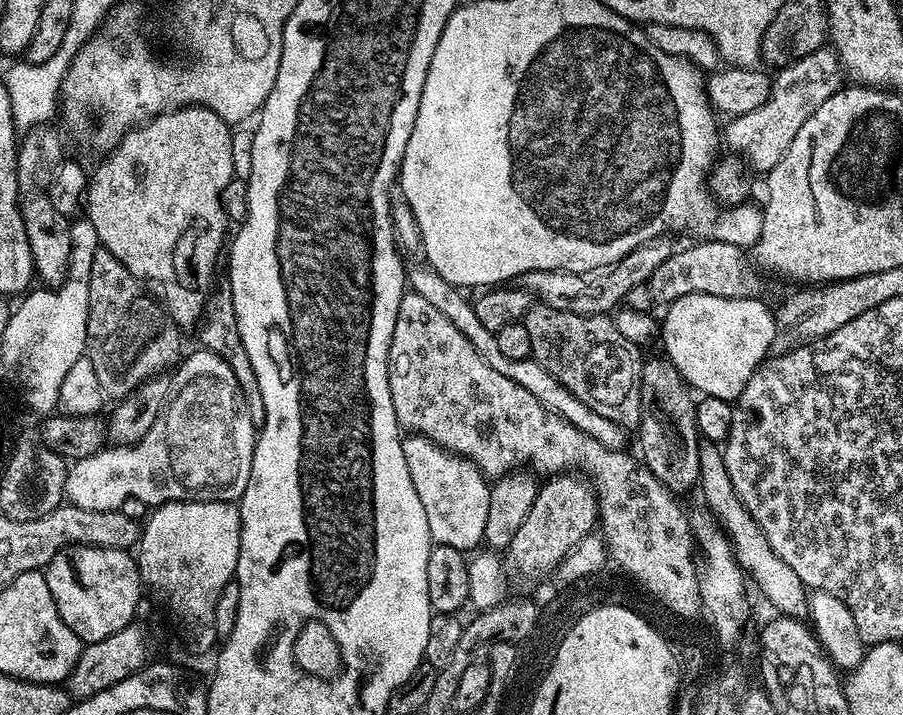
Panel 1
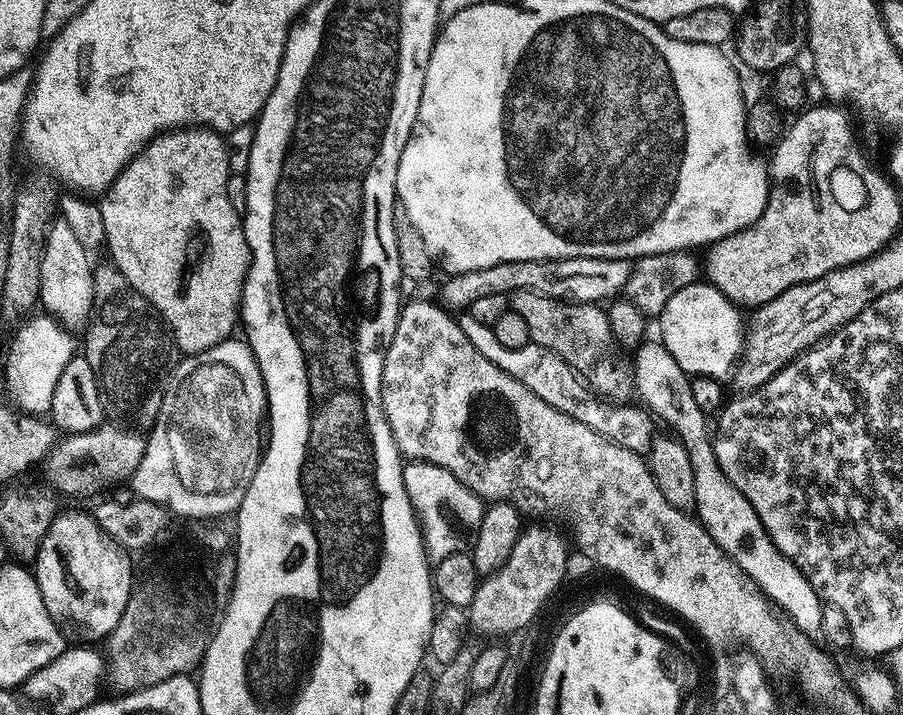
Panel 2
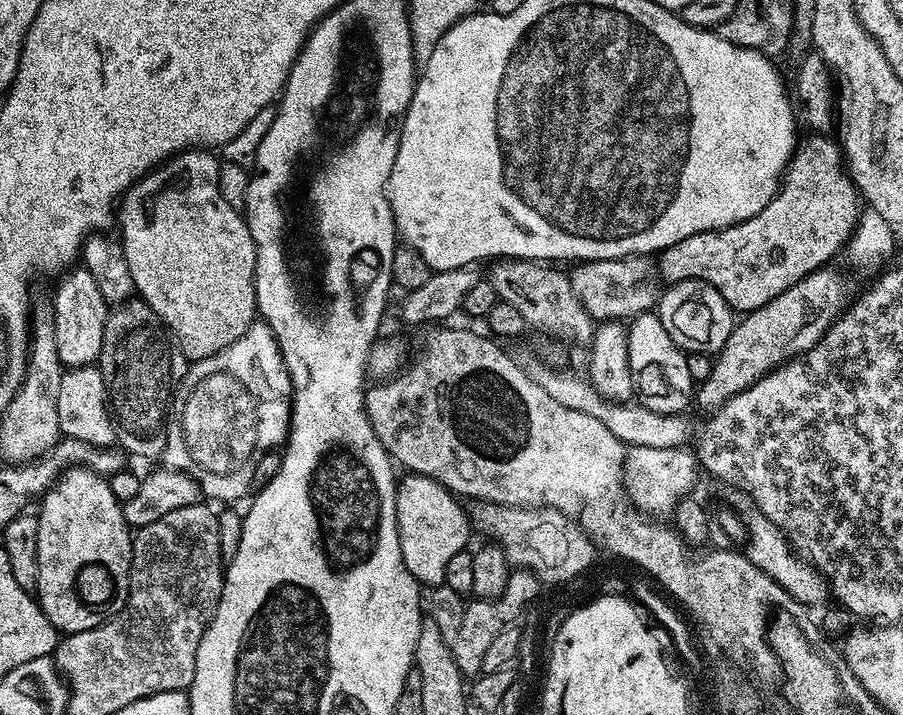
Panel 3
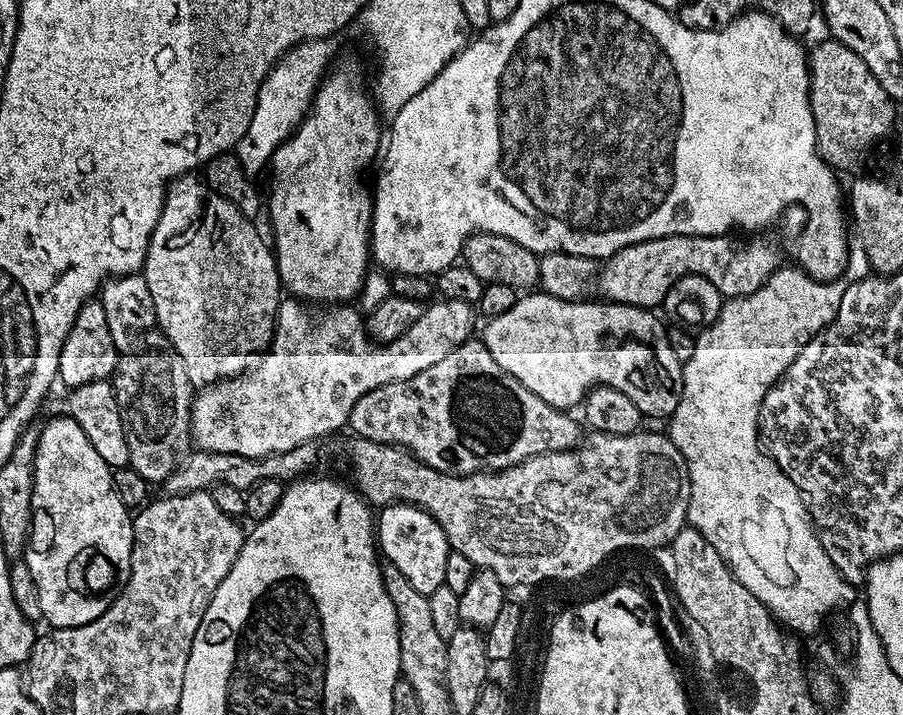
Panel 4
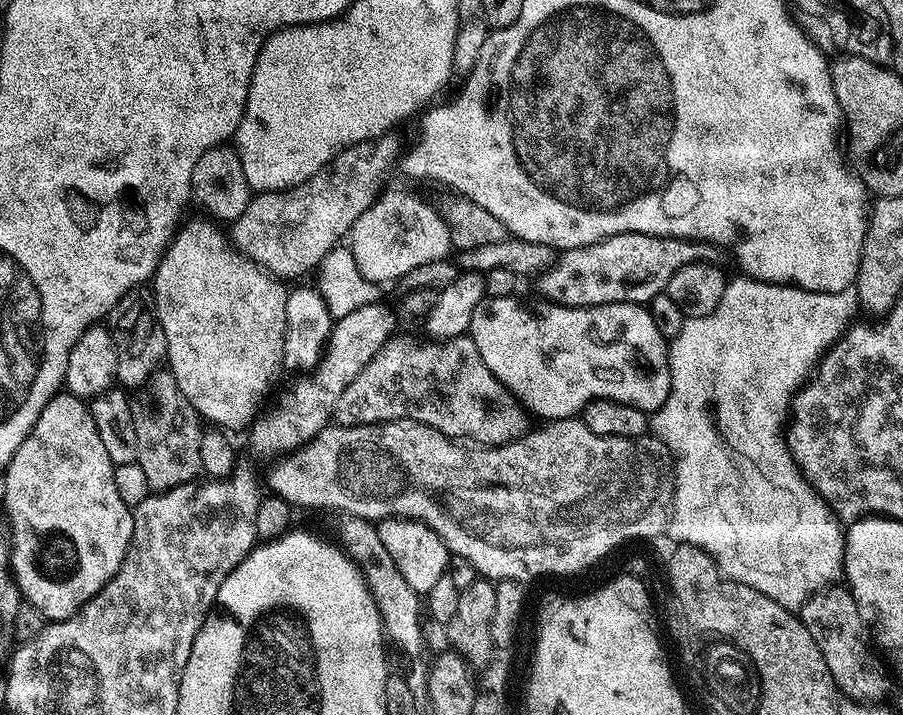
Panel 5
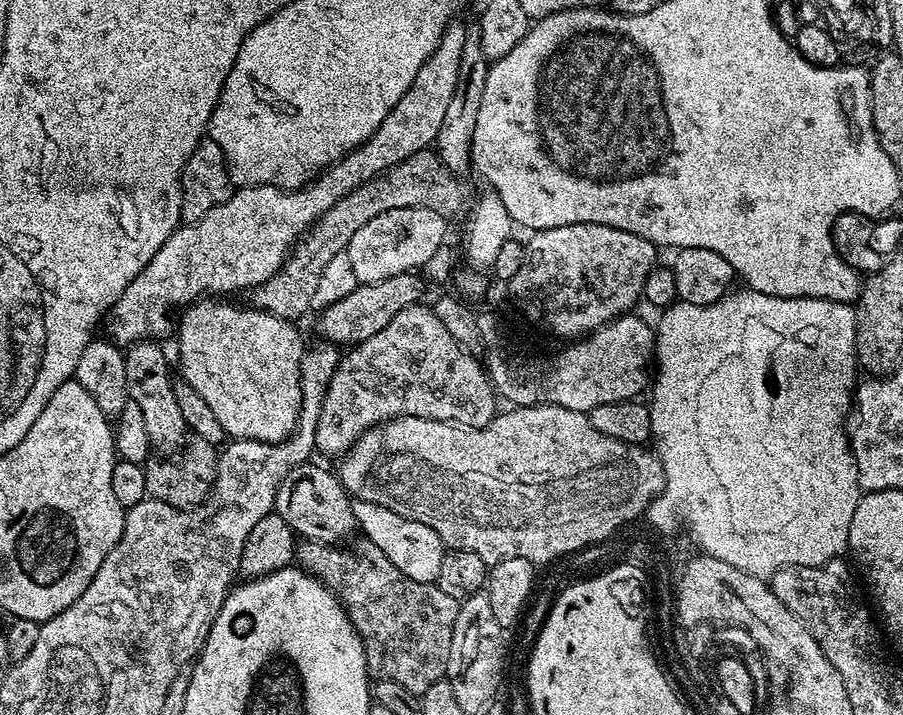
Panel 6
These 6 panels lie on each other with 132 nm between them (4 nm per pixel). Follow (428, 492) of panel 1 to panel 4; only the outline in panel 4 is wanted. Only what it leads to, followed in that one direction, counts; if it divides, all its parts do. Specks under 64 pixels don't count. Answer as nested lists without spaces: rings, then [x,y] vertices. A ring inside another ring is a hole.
[[[386,504],[374,520],[376,543],[383,559],[398,570],[422,595],[429,596],[446,578],[446,558],[450,551],[448,539],[438,522],[426,510],[413,504]]]

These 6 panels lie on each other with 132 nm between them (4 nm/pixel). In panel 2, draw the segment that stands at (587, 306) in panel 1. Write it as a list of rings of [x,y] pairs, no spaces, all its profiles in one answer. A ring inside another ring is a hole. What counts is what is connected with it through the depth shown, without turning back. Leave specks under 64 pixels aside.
[[[575,256],[574,258],[562,258],[561,260],[519,260],[518,262],[498,262],[498,266],[486,266],[482,270],[470,270],[469,272],[457,272],[447,277],[448,281],[440,288],[439,303],[448,310],[468,309],[477,298],[483,298],[485,294],[511,294],[519,288],[534,290],[543,296],[553,296],[556,300],[566,300],[578,304],[600,304],[611,301],[624,289],[632,273],[633,261],[607,260],[606,258],[586,258]]]

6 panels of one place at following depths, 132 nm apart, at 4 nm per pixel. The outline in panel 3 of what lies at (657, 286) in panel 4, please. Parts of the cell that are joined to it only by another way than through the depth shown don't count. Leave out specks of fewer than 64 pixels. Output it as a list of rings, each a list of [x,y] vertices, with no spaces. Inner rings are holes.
[[[812,134],[805,144],[804,141],[797,143],[776,195],[761,212],[754,214],[754,218],[729,228],[717,228],[715,232],[699,232],[690,238],[682,238],[659,253],[659,275],[665,281],[668,279],[669,285],[677,284],[679,280],[704,280],[722,294],[729,308],[747,314],[778,298],[778,294],[797,284],[803,276],[825,267],[831,261],[828,259],[847,245],[862,211],[862,200],[846,171],[841,145],[830,137]]]

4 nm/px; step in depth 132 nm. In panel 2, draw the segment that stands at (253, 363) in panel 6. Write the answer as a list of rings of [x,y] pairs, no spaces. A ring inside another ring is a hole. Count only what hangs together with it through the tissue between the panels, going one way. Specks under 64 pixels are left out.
[[[185,126],[179,130],[163,133],[151,140],[142,151],[127,164],[118,174],[118,178],[103,193],[99,201],[102,210],[102,222],[106,226],[106,252],[112,255],[111,263],[134,286],[138,294],[145,296],[153,308],[160,313],[177,349],[181,348],[184,356],[197,356],[199,352],[210,350],[218,346],[224,340],[233,335],[238,328],[238,321],[242,316],[242,301],[244,299],[244,279],[248,277],[248,265],[250,253],[246,234],[244,233],[244,221],[241,213],[230,206],[230,198],[226,194],[226,182],[229,178],[228,171],[228,145],[225,137],[219,132],[203,126]]]

